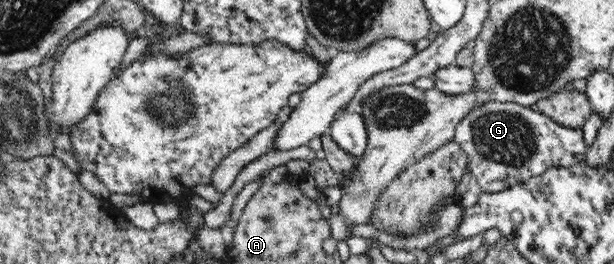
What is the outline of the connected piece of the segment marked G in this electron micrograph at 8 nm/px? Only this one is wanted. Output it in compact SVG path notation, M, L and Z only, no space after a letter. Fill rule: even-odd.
M487 102L470 109L455 128L455 142L468 155L468 168L483 193L502 192L540 176L552 167L568 168L585 160L588 150L582 128L568 128L556 124L549 116L514 102Z

